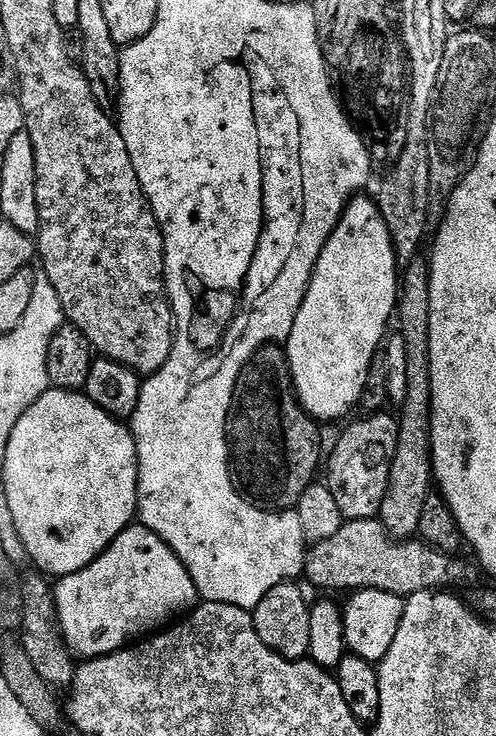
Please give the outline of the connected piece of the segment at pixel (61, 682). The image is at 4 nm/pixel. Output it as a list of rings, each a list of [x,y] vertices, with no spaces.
[[[35,575],[23,577],[20,580],[22,610],[20,611],[18,643],[26,650],[30,662],[34,662],[34,670],[42,674],[42,682],[46,682],[53,690],[61,690],[60,688],[68,690],[72,687],[78,664],[72,651],[66,646],[60,629],[60,615],[56,609],[56,594],[53,585],[43,575]]]

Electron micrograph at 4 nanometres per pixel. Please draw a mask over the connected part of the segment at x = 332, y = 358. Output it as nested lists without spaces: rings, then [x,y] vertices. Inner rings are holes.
[[[371,195],[353,196],[344,207],[342,218],[330,234],[326,246],[322,246],[322,254],[314,266],[302,306],[294,318],[294,330],[290,330],[286,341],[292,386],[296,389],[300,405],[313,420],[340,420],[343,416],[351,417],[351,412],[357,411],[372,359],[381,351],[389,335],[388,323],[393,323],[398,308],[400,282],[394,242],[390,238],[390,230],[386,230],[386,218],[382,218],[380,207]]]

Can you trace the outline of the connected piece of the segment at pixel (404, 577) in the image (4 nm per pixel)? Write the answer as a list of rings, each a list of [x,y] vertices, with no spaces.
[[[379,519],[349,520],[338,530],[338,534],[334,534],[334,538],[326,538],[326,542],[318,542],[308,548],[308,559],[304,562],[303,575],[308,576],[309,582],[314,587],[329,588],[332,592],[351,594],[369,588],[407,598],[419,592],[448,590],[453,587],[451,584],[462,583],[468,576],[468,568],[459,560],[460,558],[451,552],[440,552],[419,538],[403,542],[395,540],[384,529]]]

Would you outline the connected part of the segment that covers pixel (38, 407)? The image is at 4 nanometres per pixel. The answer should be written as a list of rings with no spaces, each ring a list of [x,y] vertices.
[[[49,387],[47,392],[18,418],[18,426],[14,426],[14,434],[10,434],[10,442],[6,446],[6,458],[2,461],[4,476],[2,483],[6,486],[6,498],[10,502],[10,514],[14,514],[14,526],[18,526],[18,534],[22,538],[22,546],[26,546],[28,559],[34,565],[37,564],[41,573],[52,578],[69,576],[94,562],[107,550],[126,530],[128,525],[133,523],[136,516],[136,503],[138,502],[138,454],[136,443],[132,437],[132,429],[127,423],[121,422],[116,417],[106,414],[102,406],[98,406],[83,391],[67,392],[61,388]]]

